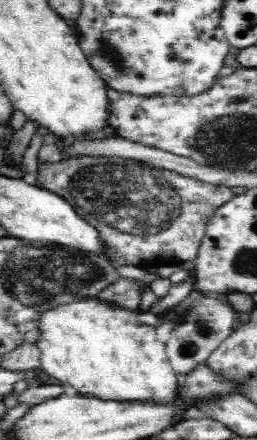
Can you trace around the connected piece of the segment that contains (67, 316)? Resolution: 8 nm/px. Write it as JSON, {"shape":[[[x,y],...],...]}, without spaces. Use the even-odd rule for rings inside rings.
{"shape":[[[96,297],[81,298],[45,310],[37,319],[36,329],[40,331],[35,343],[41,351],[41,367],[46,374],[65,382],[70,392],[116,402],[152,400],[161,405],[168,404],[177,396],[178,380],[165,344],[158,341],[152,324],[133,309],[112,307],[99,302]]]}

